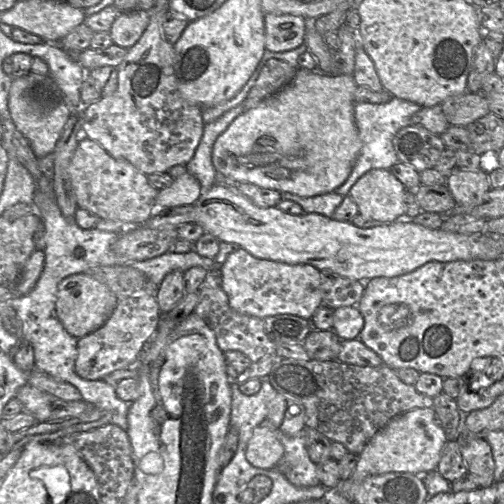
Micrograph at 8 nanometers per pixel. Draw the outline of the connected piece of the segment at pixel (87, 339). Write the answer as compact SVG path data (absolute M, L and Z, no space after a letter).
M141 294L117 298L108 320L97 330L77 339L75 371L84 379L97 380L114 371L133 367L154 336L162 313L156 297Z

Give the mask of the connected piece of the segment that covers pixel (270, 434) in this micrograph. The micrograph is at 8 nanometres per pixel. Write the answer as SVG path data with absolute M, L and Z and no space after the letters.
M257 426L248 441L246 459L251 465L262 469L276 467L284 455L284 447L279 440L276 428Z

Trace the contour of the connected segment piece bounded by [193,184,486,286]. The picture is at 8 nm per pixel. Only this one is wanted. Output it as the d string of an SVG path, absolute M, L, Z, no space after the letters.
M223 184L205 190L193 204L195 220L205 233L232 243L257 258L290 265L310 264L364 283L376 277L409 273L430 261L483 259L481 234L460 234L440 228L430 229L405 219L360 228L351 221L338 221L318 213L293 215L274 207L261 207Z

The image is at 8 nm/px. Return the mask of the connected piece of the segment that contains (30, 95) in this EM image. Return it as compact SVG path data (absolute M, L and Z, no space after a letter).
M31 75L13 78L8 108L13 123L19 132L27 138L37 158L45 157L54 152L66 122L74 112L65 102L58 102L53 105L42 104L37 98Z

